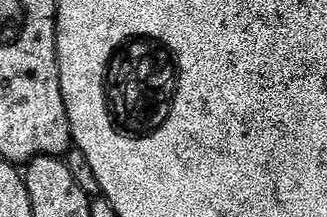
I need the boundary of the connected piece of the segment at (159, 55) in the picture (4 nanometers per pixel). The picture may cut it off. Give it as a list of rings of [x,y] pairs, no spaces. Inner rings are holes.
[[[132,32],[108,52],[100,88],[104,88],[108,124],[112,124],[112,132],[120,140],[148,140],[172,120],[176,99],[180,97],[180,79],[184,76],[180,63],[180,52],[172,48],[169,40],[148,36],[148,32]]]

